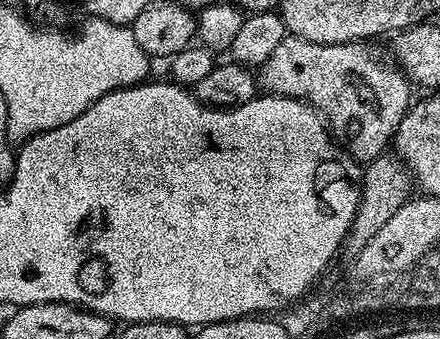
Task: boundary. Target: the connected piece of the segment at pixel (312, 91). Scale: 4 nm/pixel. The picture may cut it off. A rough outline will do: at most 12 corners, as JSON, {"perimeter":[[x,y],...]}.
{"perimeter":[[286,33],[259,87],[309,104],[364,165],[386,154],[411,80],[365,41]]}

